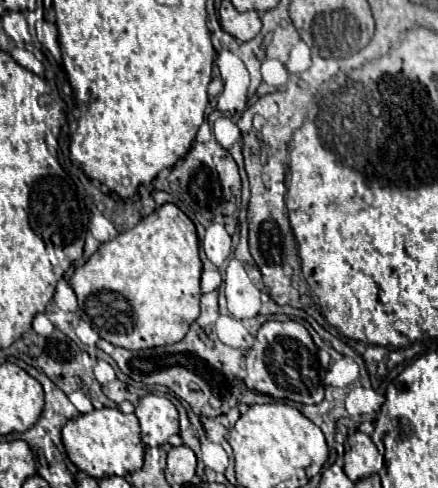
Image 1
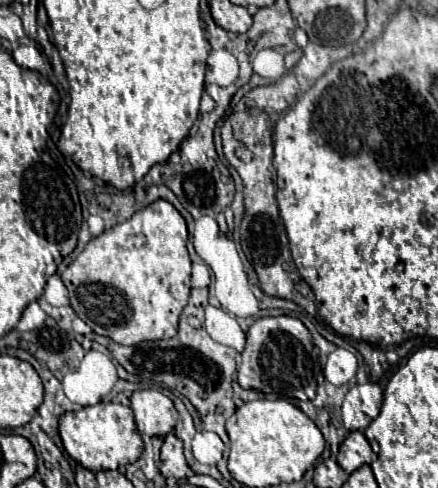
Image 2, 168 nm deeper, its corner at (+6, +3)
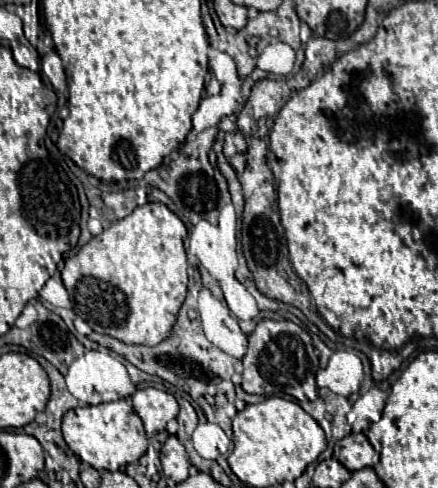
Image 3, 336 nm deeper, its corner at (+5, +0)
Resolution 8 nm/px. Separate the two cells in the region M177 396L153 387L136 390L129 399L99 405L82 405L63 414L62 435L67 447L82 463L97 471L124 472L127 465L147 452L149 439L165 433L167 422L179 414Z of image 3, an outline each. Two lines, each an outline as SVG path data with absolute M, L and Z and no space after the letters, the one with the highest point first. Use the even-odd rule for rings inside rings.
M153 387L136 390L129 400L133 410L141 418L149 439L153 439L156 434L165 433L167 422L175 419L180 411L177 396Z
M129 399L95 406L82 405L66 411L62 420L62 435L67 447L80 462L97 471L124 472L127 465L138 461L147 452L149 438Z

